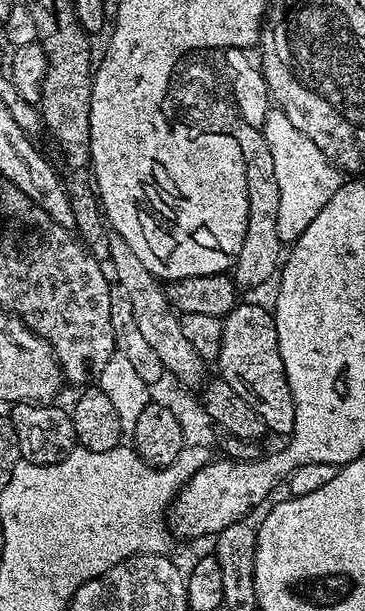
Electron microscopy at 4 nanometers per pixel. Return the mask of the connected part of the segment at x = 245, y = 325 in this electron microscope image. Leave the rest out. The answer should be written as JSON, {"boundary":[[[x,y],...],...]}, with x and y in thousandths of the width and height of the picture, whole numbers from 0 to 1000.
{"boundary":[[[652,494],[611,524],[611,565],[589,591],[600,617],[721,682],[729,700],[773,715],[800,712],[808,702],[808,656],[786,610],[775,604],[775,584],[764,581],[764,552],[753,538],[745,507],[704,496]]]}

